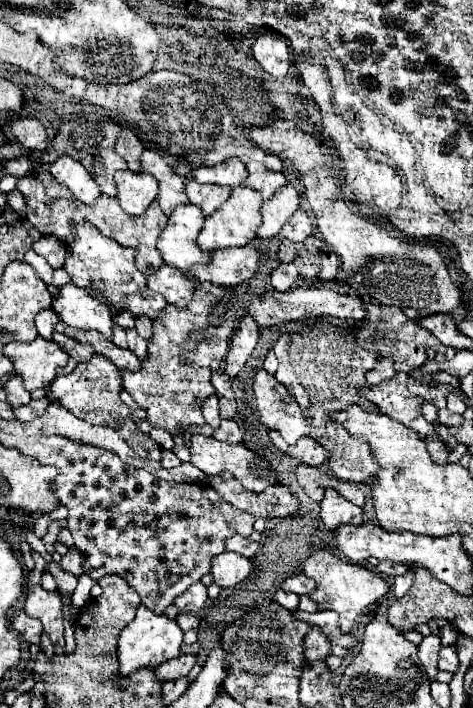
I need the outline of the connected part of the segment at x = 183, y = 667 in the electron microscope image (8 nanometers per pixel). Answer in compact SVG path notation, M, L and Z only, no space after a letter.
M180 654L177 659L173 661L167 661L165 665L161 665L157 669L157 679L161 683L165 681L175 681L175 679L181 679L189 674L193 666L196 664L196 657L191 654Z

